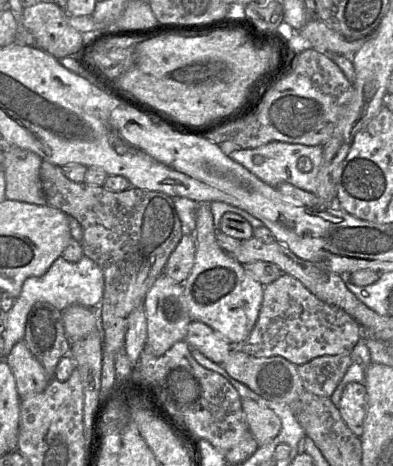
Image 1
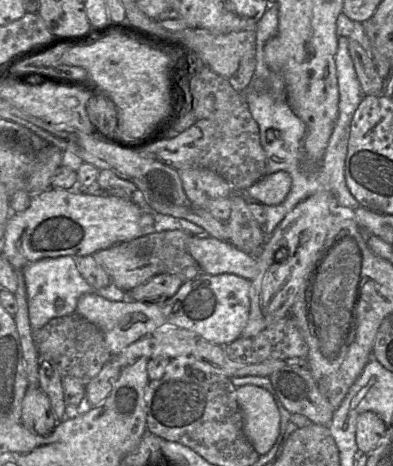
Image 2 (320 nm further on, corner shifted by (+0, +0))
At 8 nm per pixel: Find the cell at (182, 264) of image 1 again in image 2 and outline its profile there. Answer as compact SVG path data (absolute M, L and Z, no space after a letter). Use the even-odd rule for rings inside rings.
M160 273L129 291L133 301L155 302L172 297L184 281L175 274Z

